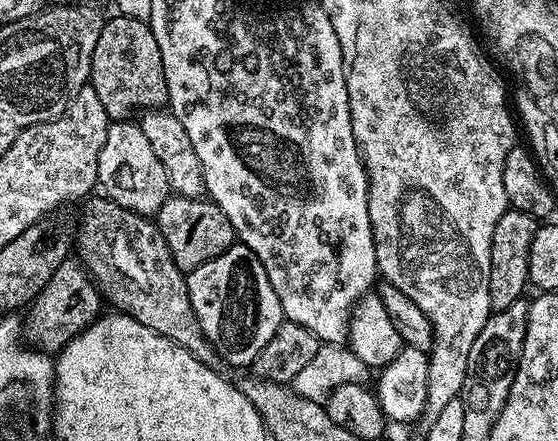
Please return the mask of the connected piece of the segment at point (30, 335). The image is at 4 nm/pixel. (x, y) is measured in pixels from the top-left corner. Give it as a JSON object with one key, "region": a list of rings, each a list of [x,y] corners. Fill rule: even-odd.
{"region":[[[67,258],[64,262],[60,262],[60,266],[56,266],[56,274],[52,274],[52,278],[48,278],[48,282],[42,287],[40,294],[35,296],[29,305],[30,313],[27,314],[26,320],[24,316],[25,343],[47,354],[57,354],[62,351],[68,341],[76,338],[88,325],[94,323],[103,308],[102,295],[98,292],[95,281],[86,271],[85,266],[78,258]]]}

